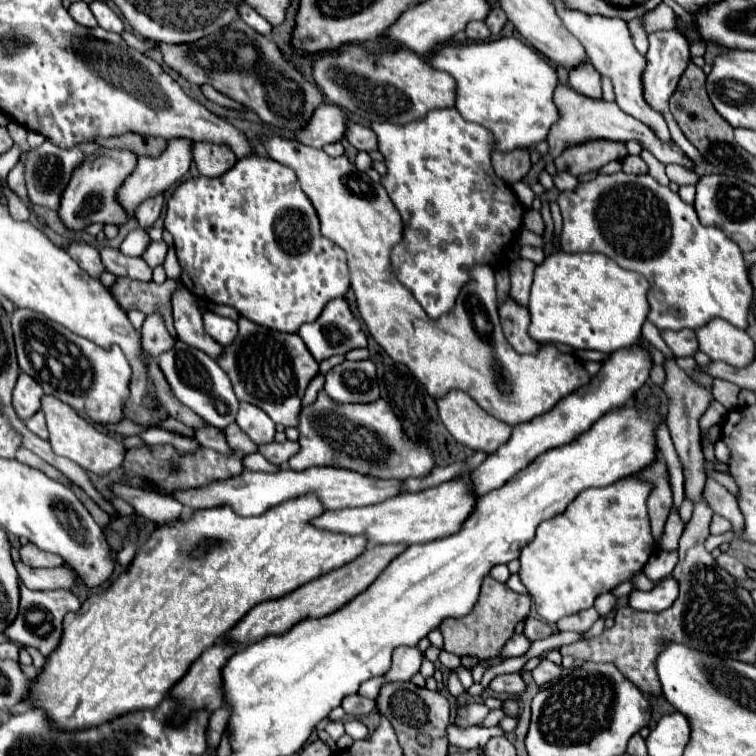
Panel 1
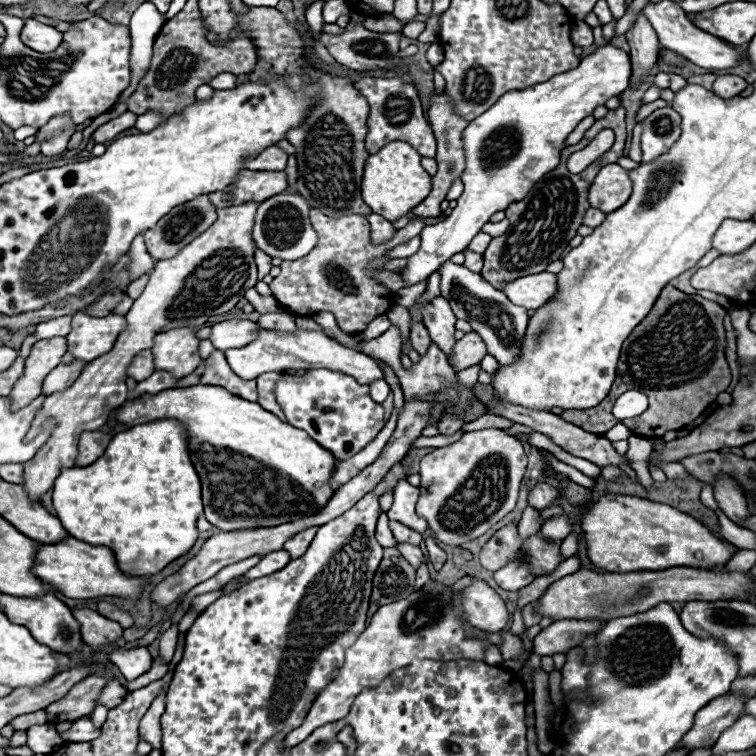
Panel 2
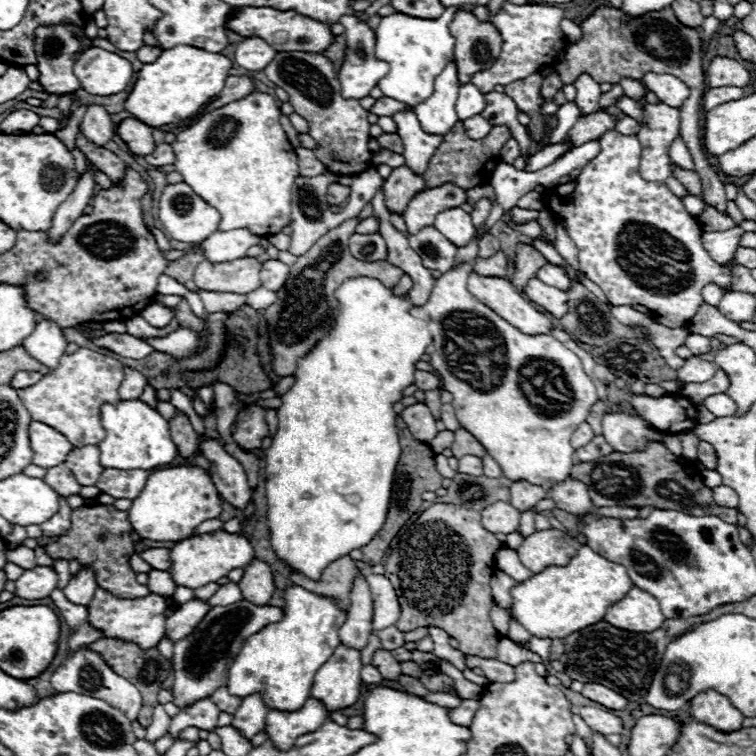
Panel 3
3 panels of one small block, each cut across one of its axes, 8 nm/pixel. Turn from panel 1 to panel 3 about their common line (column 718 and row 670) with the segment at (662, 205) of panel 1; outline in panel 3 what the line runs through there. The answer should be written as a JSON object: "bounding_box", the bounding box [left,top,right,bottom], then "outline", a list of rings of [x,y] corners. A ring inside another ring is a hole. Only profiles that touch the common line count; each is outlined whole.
{"bounding_box":[228,584,346,710],"outline":[[[296,584],[284,590],[284,616],[280,622],[268,624],[256,636],[246,638],[240,654],[230,666],[228,690],[234,696],[250,696],[260,692],[264,704],[276,710],[302,708],[310,698],[318,668],[340,646],[340,626],[346,622],[346,612],[336,608],[328,596],[316,596]]]}

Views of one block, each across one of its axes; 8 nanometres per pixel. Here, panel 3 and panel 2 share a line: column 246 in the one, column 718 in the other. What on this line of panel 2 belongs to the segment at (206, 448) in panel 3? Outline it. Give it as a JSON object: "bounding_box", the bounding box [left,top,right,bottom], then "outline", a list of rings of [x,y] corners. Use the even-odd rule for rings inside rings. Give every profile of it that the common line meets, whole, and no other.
{"bounding_box":[714,476,752,526],"outline":[[[722,476],[716,484],[714,484],[714,496],[718,506],[722,508],[722,512],[738,526],[742,526],[742,522],[746,518],[752,516],[752,512],[748,510],[748,500],[742,494],[742,490],[734,484],[732,478]]]}

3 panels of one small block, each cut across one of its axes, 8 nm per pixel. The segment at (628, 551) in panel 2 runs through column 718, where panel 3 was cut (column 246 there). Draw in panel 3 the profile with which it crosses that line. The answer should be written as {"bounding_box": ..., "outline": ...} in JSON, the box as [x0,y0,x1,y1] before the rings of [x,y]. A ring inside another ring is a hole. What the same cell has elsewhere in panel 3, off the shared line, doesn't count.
{"bounding_box":[168,530,254,590],"outline":[[[218,530],[218,532],[194,536],[194,538],[188,538],[188,540],[174,544],[170,548],[172,566],[168,572],[178,586],[186,586],[186,588],[196,590],[208,582],[216,582],[218,578],[228,576],[228,572],[234,568],[244,568],[252,560],[254,560],[254,548],[246,536],[228,534],[224,530]]]}

